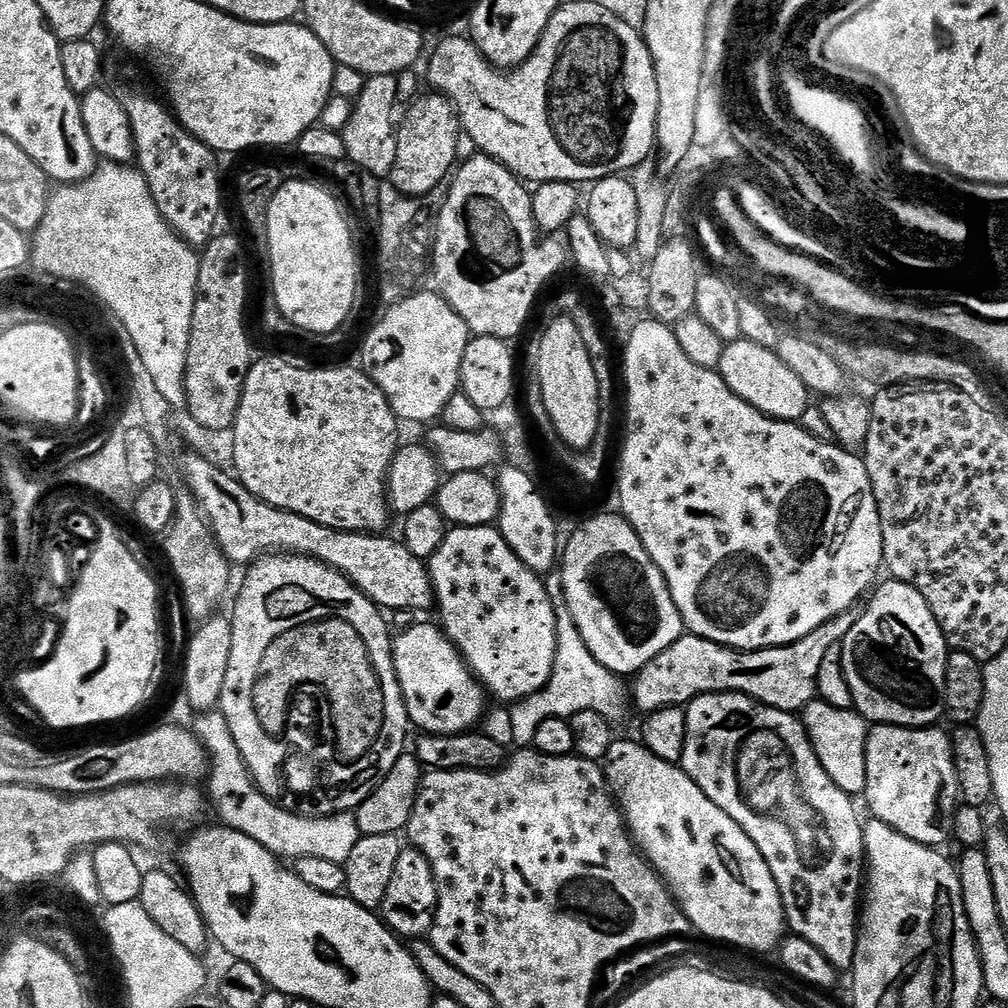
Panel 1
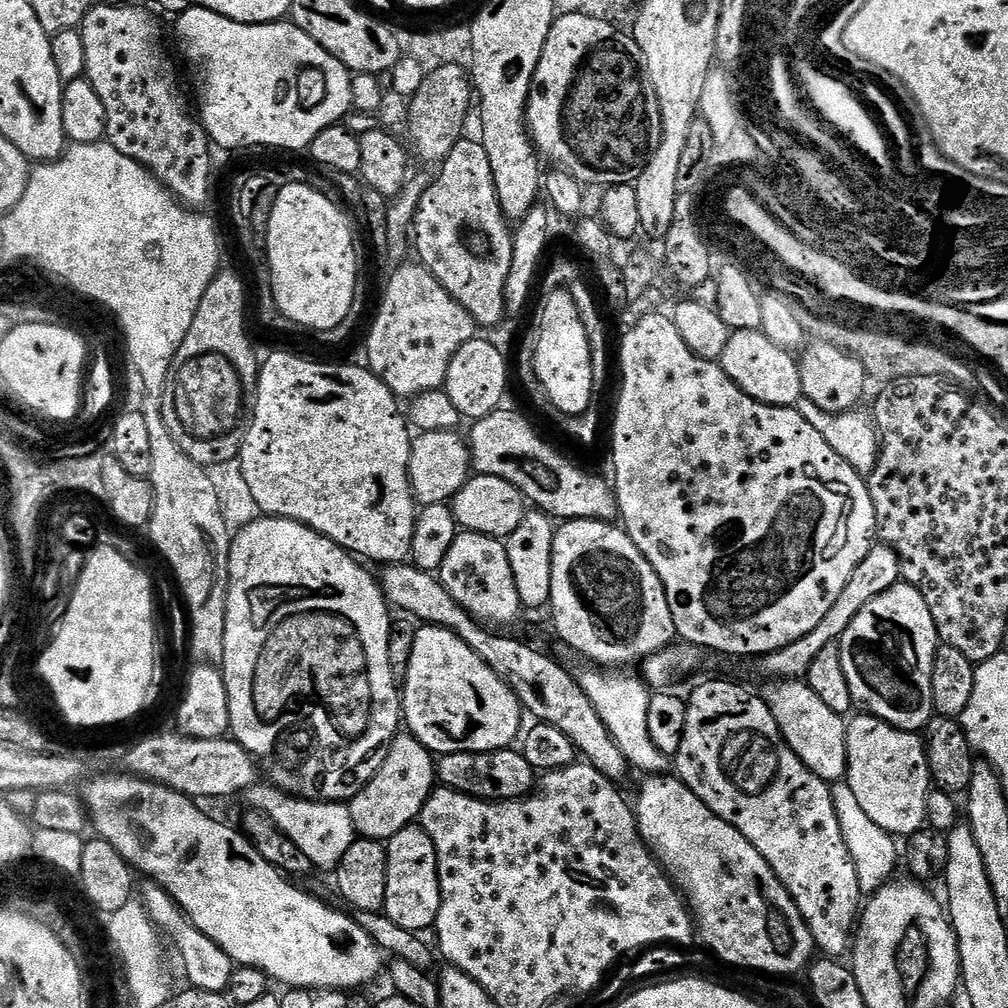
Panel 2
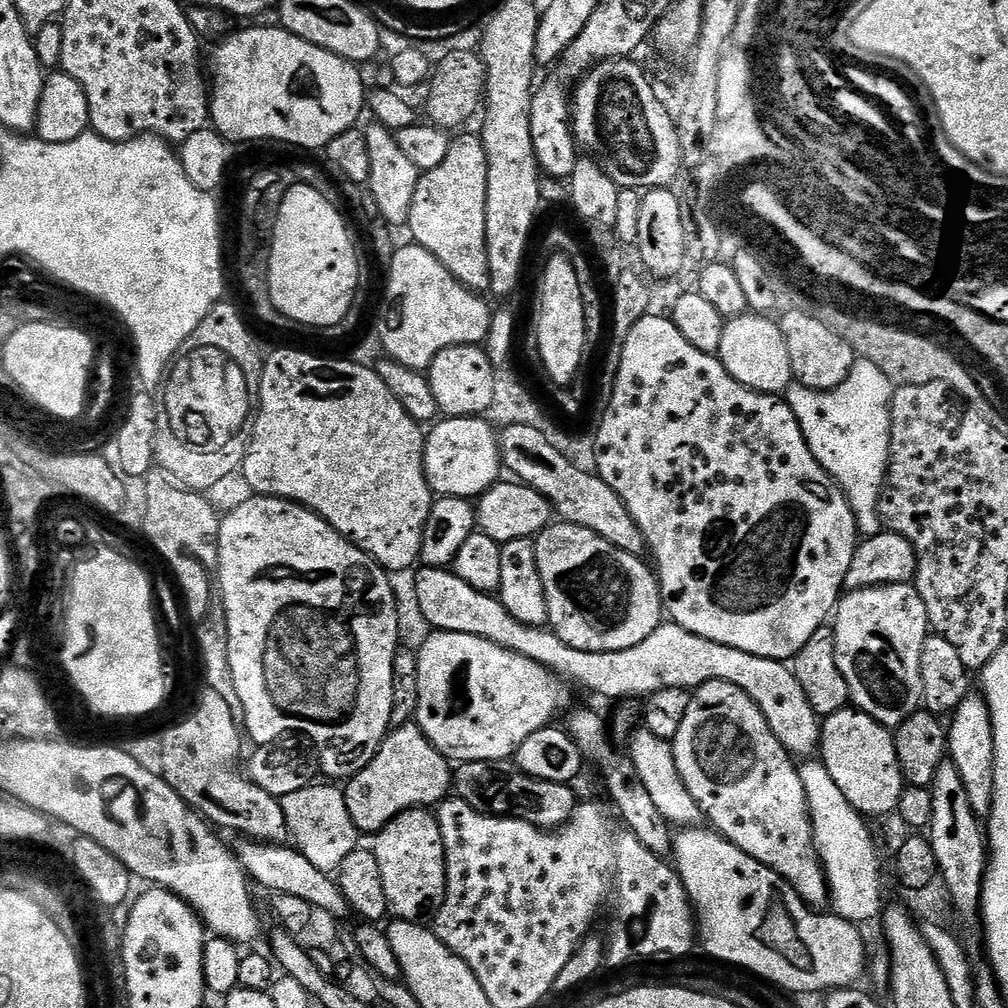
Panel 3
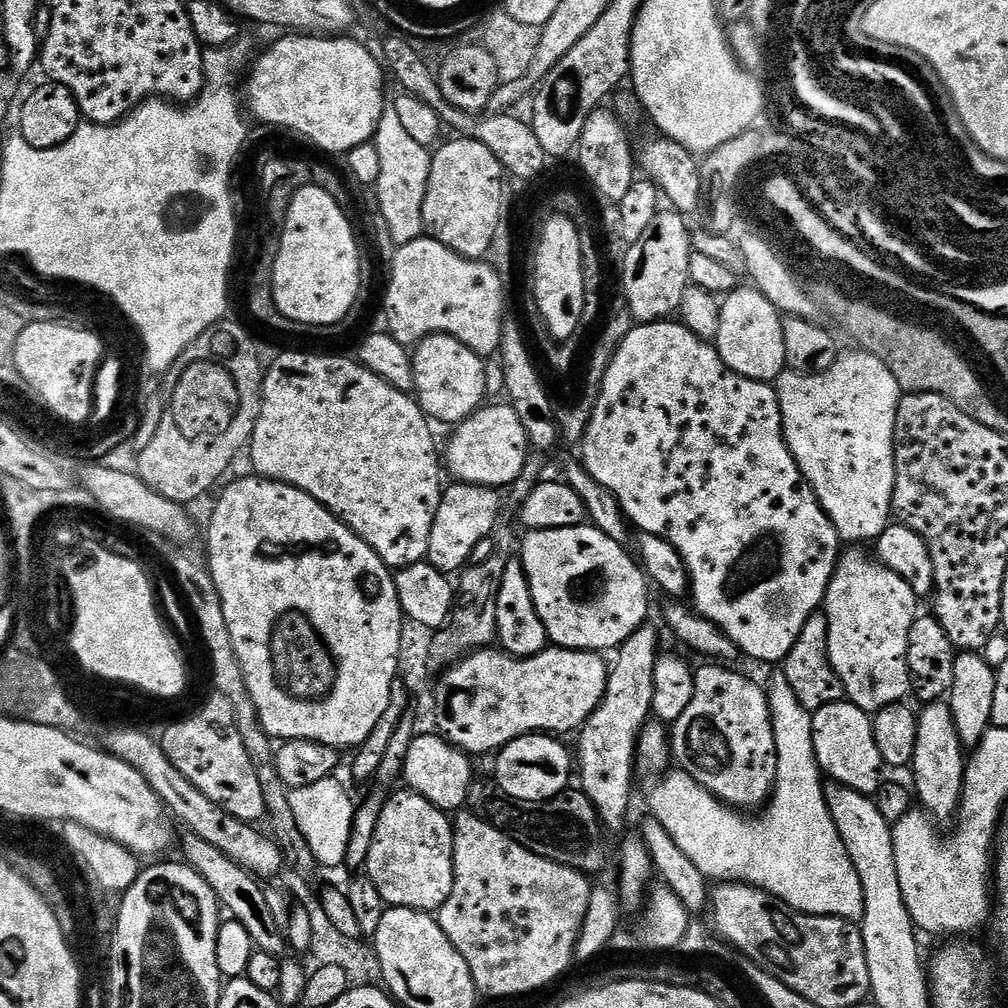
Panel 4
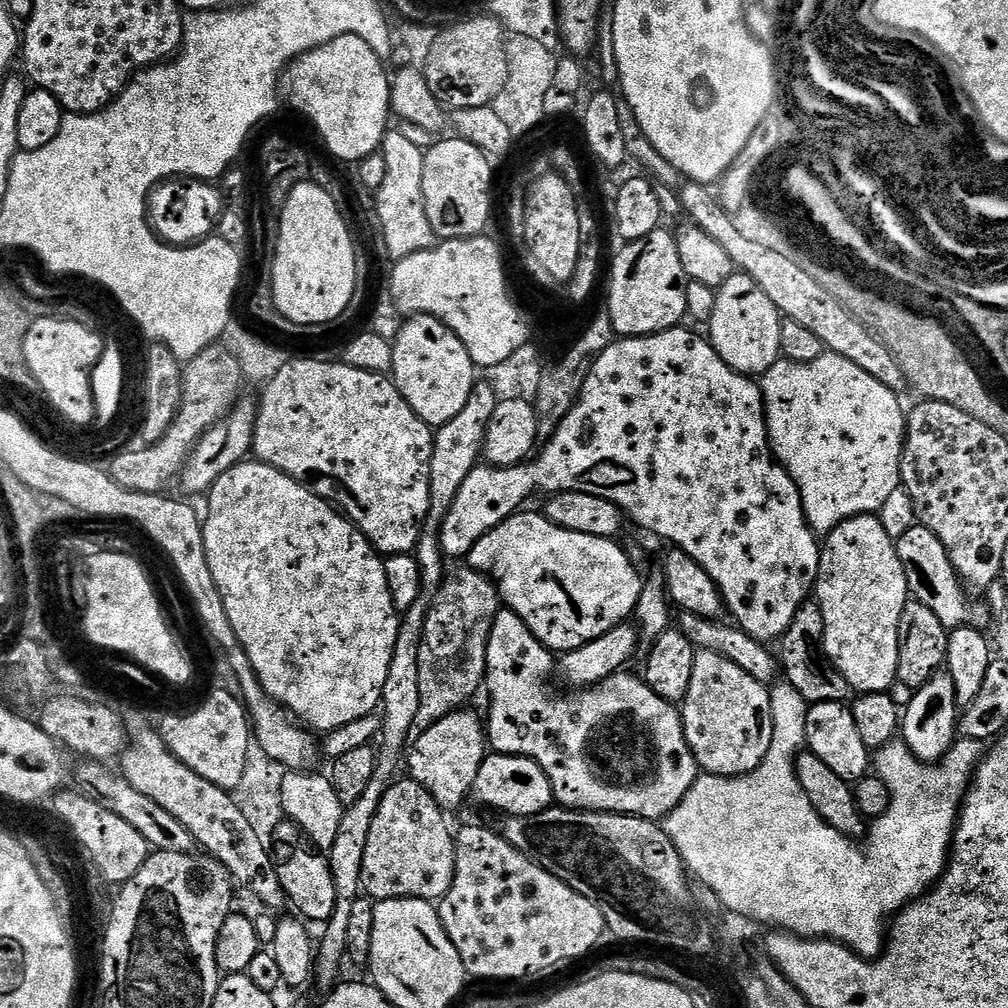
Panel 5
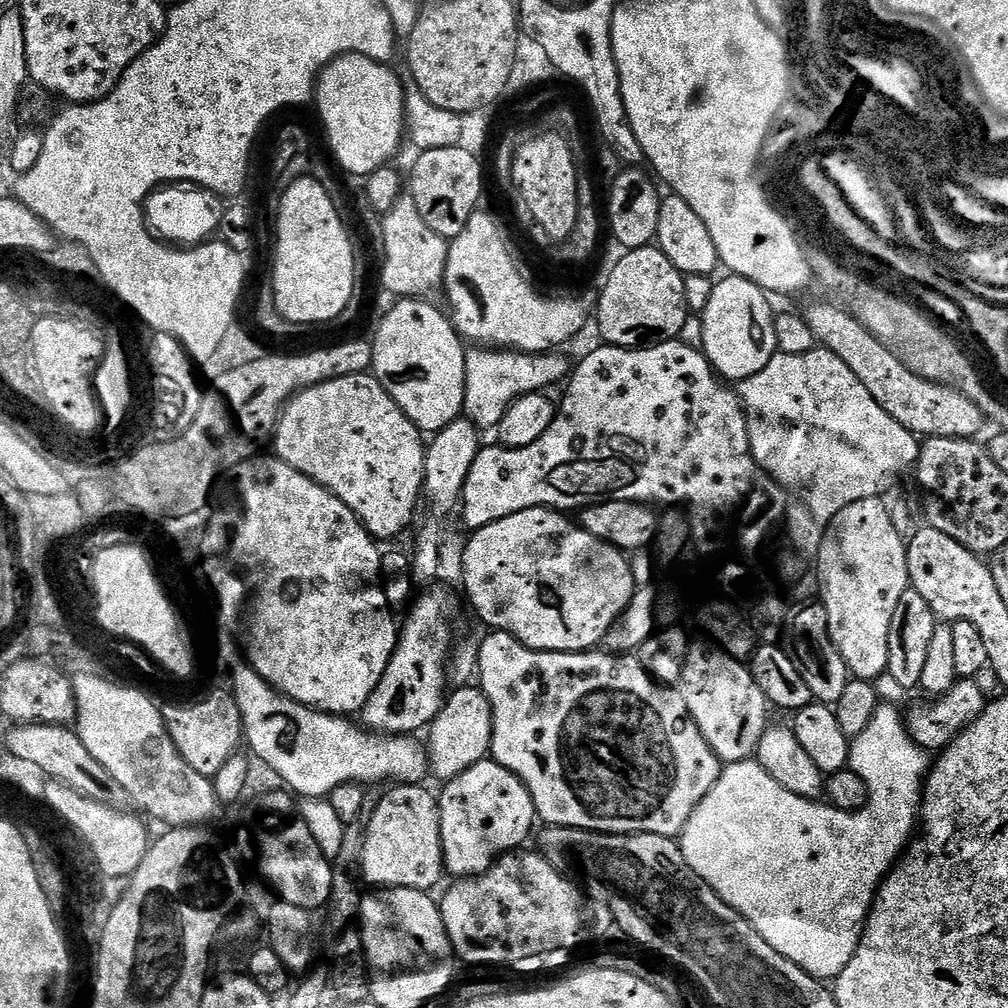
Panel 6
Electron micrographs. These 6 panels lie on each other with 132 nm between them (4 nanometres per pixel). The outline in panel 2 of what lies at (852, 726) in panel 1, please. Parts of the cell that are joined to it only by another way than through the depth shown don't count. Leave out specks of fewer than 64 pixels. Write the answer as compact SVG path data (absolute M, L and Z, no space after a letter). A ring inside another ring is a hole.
M803 679L769 684L772 685L766 691L768 709L774 714L774 722L778 722L778 730L790 750L794 750L794 754L798 754L801 762L818 778L829 782L843 781L848 774L845 717L834 714L834 710L830 710L830 706L826 706Z

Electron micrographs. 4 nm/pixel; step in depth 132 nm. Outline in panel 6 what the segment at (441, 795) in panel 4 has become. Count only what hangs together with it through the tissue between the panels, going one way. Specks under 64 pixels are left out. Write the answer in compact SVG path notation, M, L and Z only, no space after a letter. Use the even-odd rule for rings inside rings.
M457 687L452 693L445 699L442 710L433 718L426 732L428 767L431 775L437 776L440 782L458 778L458 774L485 760L492 750L492 707L483 688Z

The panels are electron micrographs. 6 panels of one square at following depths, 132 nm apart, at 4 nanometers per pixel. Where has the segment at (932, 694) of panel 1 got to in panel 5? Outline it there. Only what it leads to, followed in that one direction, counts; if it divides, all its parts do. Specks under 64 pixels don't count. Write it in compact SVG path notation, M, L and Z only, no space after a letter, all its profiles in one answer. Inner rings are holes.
M879 515L855 516L823 537L820 550L820 573L814 589L815 603L820 605L824 619L824 655L846 678L853 693L887 693L897 683L898 674L898 630L902 622L902 610L910 598L906 570L898 558L893 533L888 533Z

